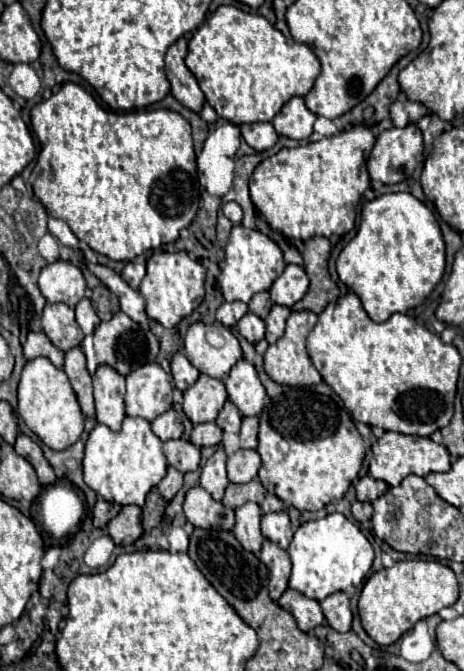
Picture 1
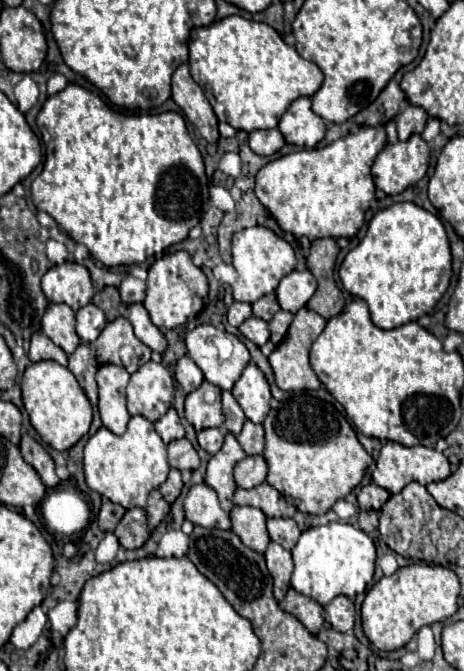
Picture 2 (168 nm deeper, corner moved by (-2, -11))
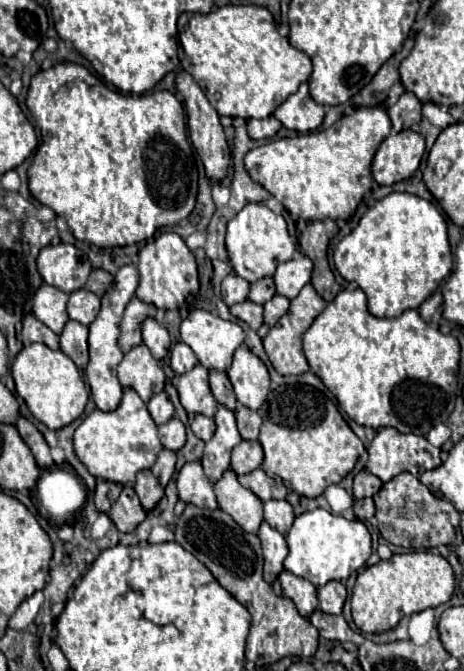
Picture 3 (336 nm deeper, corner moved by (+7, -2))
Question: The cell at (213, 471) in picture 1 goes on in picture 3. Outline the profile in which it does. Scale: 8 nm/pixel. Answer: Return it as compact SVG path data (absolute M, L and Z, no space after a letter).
M219 405L219 411L215 413L217 431L211 441L205 443L205 453L201 459L201 465L205 469L205 475L211 483L217 483L223 473L229 469L229 455L231 449L241 441L241 435L235 425L235 413Z

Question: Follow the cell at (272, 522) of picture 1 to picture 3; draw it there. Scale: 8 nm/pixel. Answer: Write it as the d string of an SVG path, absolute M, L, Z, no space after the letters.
M267 501L263 503L263 511L265 511L265 521L271 527L275 527L281 535L289 533L295 515L287 501Z

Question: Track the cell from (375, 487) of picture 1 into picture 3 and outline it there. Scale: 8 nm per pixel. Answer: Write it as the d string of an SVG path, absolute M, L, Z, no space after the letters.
M359 471L355 475L355 483L353 483L353 495L355 499L363 499L363 497L373 497L379 489L381 489L381 479L375 477L373 473L369 471Z

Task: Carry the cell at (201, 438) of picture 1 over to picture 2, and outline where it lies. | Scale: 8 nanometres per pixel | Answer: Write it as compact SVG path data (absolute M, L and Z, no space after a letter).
M206 428L206 430L198 432L198 444L210 454L216 454L220 450L222 442L224 442L224 430L222 428Z

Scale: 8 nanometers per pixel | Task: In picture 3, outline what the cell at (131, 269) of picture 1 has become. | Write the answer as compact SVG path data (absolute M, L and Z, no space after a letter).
M123 265L115 273L111 289L101 299L101 311L99 311L97 319L89 325L89 365L85 369L85 375L87 375L89 387L91 387L93 401L95 401L97 409L101 409L101 411L115 411L115 407L119 407L119 403L121 403L123 389L121 389L121 385L117 381L117 367L119 367L119 363L123 359L123 353L117 347L119 319L121 319L121 313L123 313L125 305L135 295L137 285L139 285L137 265Z

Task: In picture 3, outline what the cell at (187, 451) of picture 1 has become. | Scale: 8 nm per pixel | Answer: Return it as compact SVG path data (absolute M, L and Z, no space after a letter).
M173 417L169 423L159 425L159 439L165 449L179 451L185 445L185 425Z

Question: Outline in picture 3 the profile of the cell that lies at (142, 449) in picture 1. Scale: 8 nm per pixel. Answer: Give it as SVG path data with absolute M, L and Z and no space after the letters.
M133 389L123 391L119 407L111 413L95 409L75 429L75 453L79 461L95 479L113 481L119 485L133 485L135 475L141 469L151 469L159 451L163 449L157 437L157 425L153 423L147 405Z

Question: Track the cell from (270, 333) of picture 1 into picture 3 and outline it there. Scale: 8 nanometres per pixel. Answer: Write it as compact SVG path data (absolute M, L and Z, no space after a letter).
M275 295L273 299L269 299L265 305L265 323L269 327L273 327L289 309L289 299L283 295Z

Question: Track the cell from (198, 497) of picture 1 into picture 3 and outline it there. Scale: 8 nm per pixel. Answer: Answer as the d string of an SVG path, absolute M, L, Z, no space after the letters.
M199 461L187 463L177 477L177 493L179 499L187 505L217 509L217 499L213 493L211 481L205 477Z

